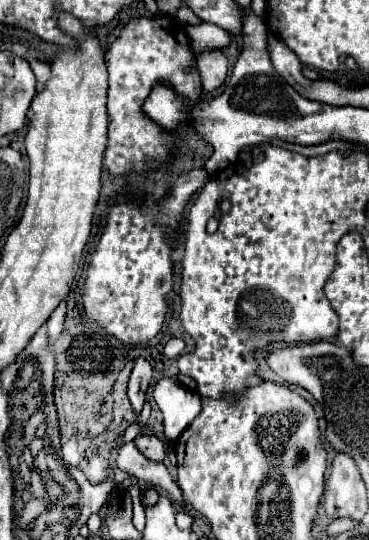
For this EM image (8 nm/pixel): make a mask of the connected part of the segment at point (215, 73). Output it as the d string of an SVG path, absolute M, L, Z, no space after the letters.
M209 49L201 51L197 59L197 67L201 71L201 83L207 93L213 93L219 89L227 77L229 61L221 49Z

